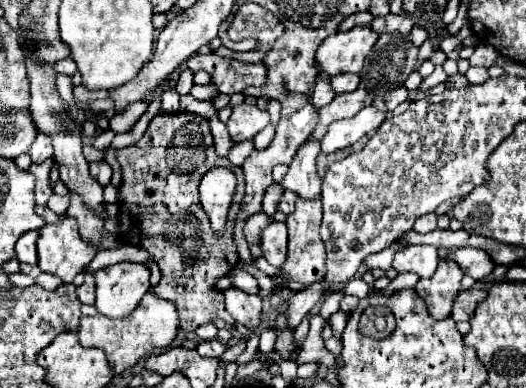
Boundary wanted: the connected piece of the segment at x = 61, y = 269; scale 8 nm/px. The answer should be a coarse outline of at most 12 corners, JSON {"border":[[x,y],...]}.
{"border":[[68,220],[38,230],[38,266],[72,282],[96,254]]}

